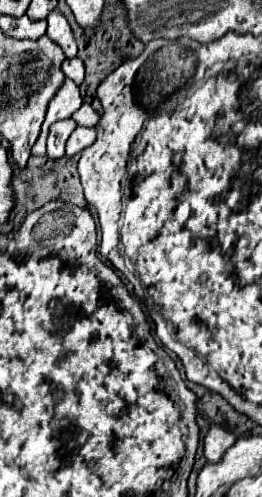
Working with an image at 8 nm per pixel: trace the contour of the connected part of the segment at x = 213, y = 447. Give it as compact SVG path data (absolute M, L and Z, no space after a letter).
M212 425L204 439L204 455L206 455L208 463L218 463L224 457L226 449L230 449L230 445L234 445L234 441L236 441L236 437L230 431L226 431L218 425Z

